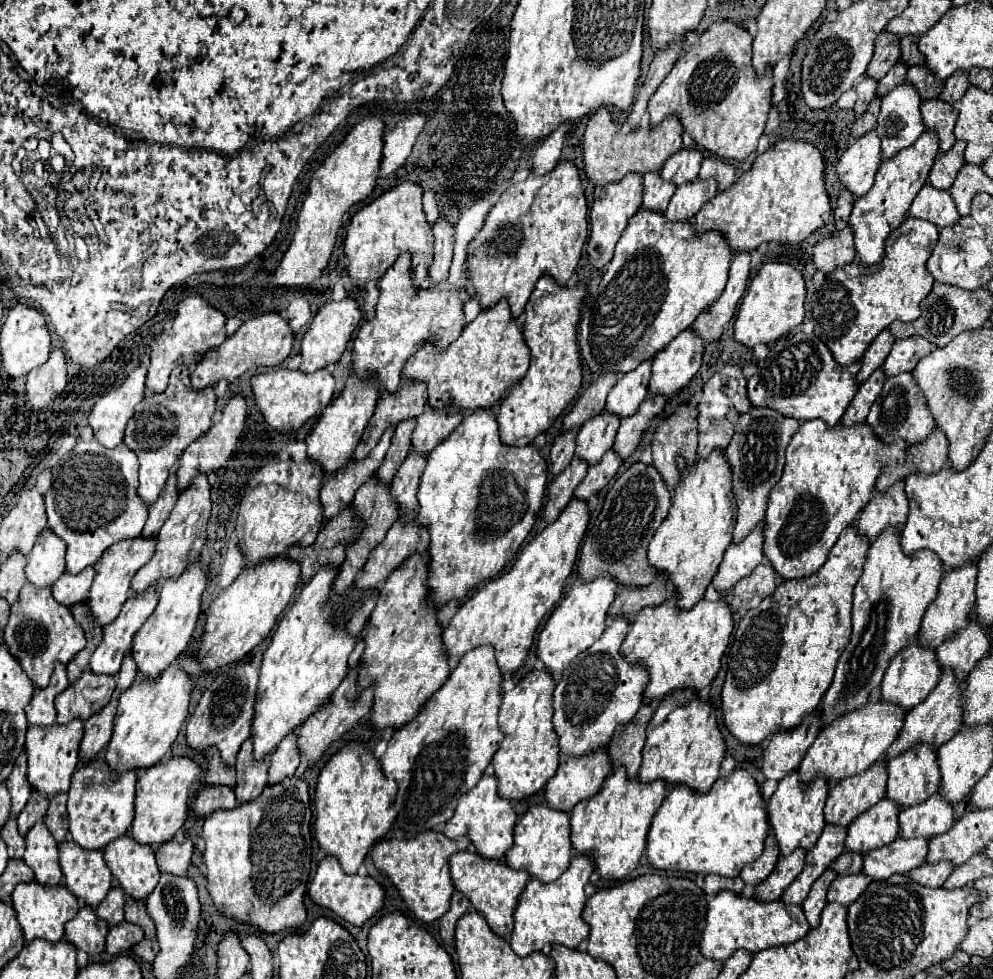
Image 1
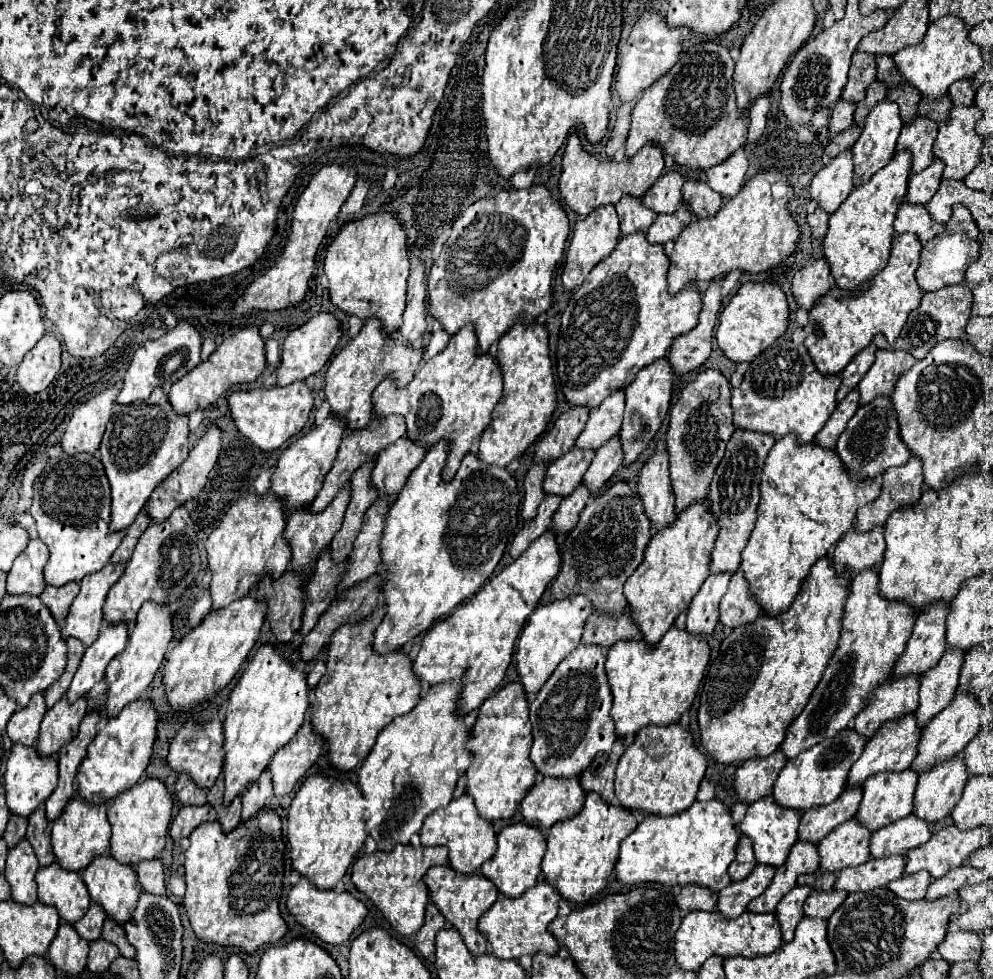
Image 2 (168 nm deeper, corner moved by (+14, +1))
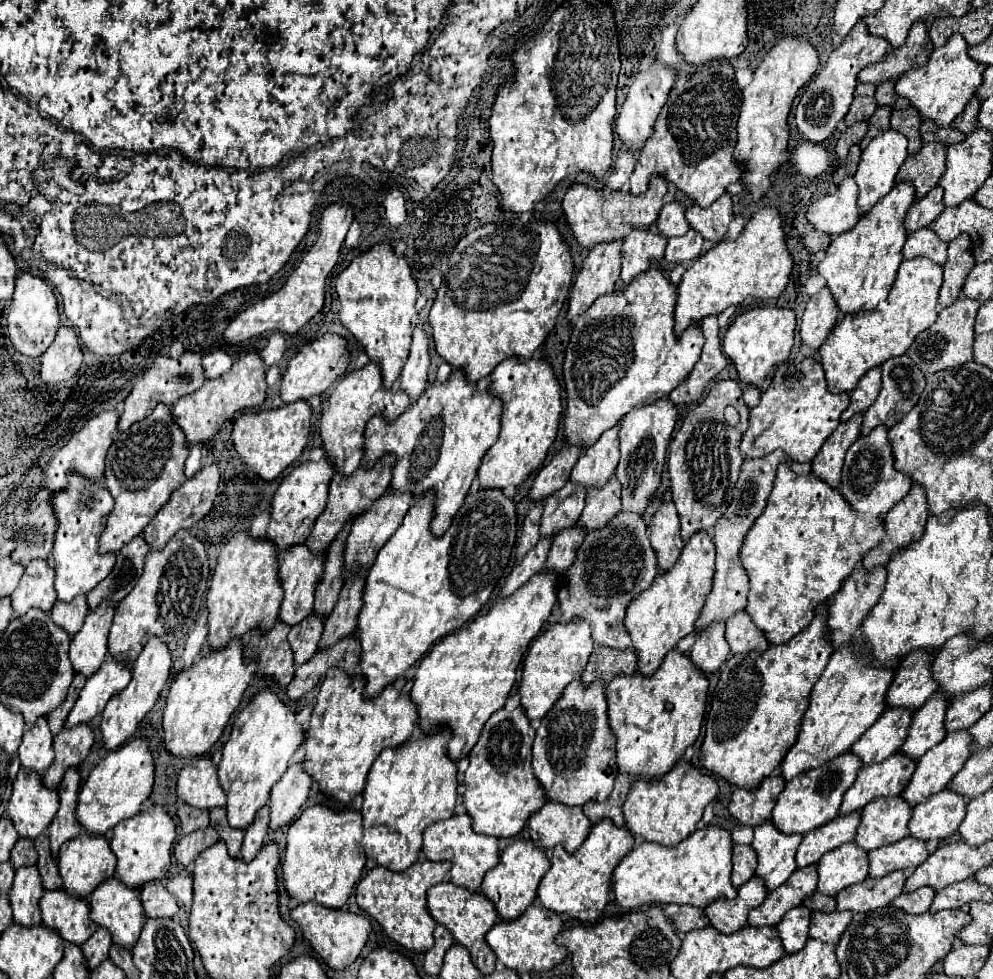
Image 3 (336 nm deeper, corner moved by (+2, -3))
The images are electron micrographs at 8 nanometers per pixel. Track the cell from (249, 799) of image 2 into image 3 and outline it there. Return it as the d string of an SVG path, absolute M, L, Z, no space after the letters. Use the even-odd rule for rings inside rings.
M262 807L260 813L256 815L254 823L246 829L244 843L242 843L242 861L252 861L256 853L264 847L266 843L266 829L268 829L268 807Z

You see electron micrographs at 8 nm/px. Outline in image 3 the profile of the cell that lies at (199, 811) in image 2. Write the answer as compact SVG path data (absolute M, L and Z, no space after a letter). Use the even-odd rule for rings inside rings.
M212 827L202 829L202 831L194 831L194 833L186 835L186 837L182 837L182 839L176 843L176 847L174 847L176 863L182 865L182 867L192 865L192 863L196 861L196 857L198 857L204 849L212 847L216 841L218 841L218 833L216 833L216 829L212 829Z

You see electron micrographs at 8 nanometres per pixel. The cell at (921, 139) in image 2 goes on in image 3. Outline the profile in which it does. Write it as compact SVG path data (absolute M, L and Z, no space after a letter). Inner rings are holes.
M942 143L924 145L916 155L910 155L896 175L896 183L910 181L916 197L926 197L940 183L946 169L946 147Z

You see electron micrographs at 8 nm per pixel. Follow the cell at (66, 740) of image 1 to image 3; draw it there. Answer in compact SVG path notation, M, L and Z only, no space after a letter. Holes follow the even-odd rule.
M20 769L8 801L8 817L24 839L42 835L58 811L58 793L42 785L42 777L30 769Z

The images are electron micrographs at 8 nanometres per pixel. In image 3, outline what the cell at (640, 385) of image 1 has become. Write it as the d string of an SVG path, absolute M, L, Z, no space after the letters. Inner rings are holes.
M616 425L614 429L608 429L590 449L584 451L584 455L572 469L570 481L582 485L584 489L604 487L608 479L614 475L618 457L620 453L618 453L618 425Z

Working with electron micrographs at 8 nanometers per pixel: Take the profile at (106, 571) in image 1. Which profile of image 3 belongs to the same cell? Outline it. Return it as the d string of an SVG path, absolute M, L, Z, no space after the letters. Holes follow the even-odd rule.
M102 603L94 613L90 611L82 629L72 637L70 663L76 673L92 677L108 655L108 631L114 617L114 605Z

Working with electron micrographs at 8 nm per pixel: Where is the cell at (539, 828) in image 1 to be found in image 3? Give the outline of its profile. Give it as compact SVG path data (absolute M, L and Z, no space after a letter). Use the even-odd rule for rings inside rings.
M514 841L500 855L500 863L486 873L480 891L494 903L502 919L514 921L534 903L538 883L548 869L550 869L550 859L546 857L546 851L538 849L532 841Z

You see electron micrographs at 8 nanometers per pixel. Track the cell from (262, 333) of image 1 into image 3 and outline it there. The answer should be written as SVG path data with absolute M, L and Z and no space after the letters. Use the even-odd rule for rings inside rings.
M250 351L246 357L234 361L230 373L206 381L196 393L182 397L174 407L172 407L172 419L176 421L178 427L184 429L184 437L188 437L188 445L200 445L210 441L224 421L228 421L234 413L260 407L266 397L266 375L264 375L264 365L262 359L256 351Z

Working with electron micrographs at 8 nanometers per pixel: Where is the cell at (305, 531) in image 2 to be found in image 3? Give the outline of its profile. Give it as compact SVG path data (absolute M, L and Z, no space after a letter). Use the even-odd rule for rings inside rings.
M294 545L294 547L288 549L288 553L286 551L282 553L282 557L280 557L280 583L282 583L282 589L284 589L284 599L282 599L280 615L278 615L278 619L282 623L288 623L288 625L294 627L304 617L308 617L312 613L314 591L316 591L320 571L324 567L324 557L326 557L326 553L312 555L306 545Z

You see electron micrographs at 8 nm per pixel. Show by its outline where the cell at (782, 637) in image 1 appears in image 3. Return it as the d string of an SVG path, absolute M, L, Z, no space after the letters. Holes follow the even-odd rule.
M828 603L820 605L810 627L788 643L770 645L764 655L748 653L728 659L712 691L706 737L700 749L704 769L730 785L754 789L760 779L770 777L780 767L784 755L798 739L802 715L810 703L810 691L832 655L824 625L826 617Z

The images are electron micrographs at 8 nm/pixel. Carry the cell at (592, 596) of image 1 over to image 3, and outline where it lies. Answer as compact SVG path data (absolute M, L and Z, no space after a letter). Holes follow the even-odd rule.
M572 621L570 625L556 623L548 631L544 631L534 643L530 645L530 651L526 653L524 665L522 665L522 681L518 687L520 693L520 705L526 711L526 717L530 721L542 719L552 705L562 697L564 689L580 679L584 667L588 665L588 657L592 655L594 643L590 635L590 625L586 621Z

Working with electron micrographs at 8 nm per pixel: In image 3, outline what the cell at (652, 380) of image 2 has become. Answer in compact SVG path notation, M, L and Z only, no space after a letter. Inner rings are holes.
M660 399L642 409L634 409L622 419L618 431L620 463L616 467L616 479L622 485L622 511L642 515L656 489L660 487L666 463L666 449L676 425L676 415L676 407L668 399Z

